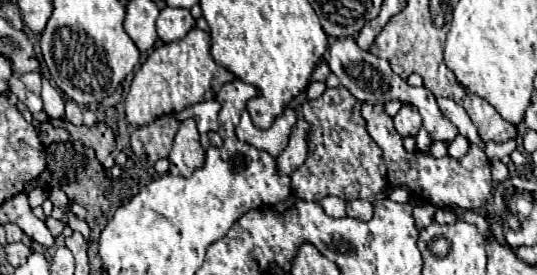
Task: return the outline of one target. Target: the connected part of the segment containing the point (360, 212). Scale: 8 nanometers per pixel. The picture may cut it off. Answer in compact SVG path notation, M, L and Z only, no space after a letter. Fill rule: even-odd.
M353 200L347 202L347 216L357 220L371 220L373 218L373 204L365 200Z

